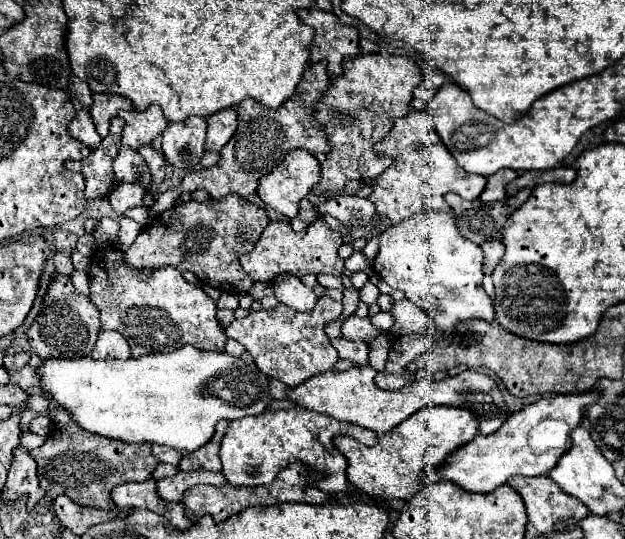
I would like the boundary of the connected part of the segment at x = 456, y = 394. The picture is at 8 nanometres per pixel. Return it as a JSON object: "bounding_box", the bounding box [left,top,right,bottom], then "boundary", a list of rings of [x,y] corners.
{"bounding_box":[287,366,509,434],"boundary":[[[353,366],[345,372],[329,370],[325,374],[317,374],[313,378],[309,378],[307,382],[291,388],[287,392],[287,396],[293,402],[297,402],[297,406],[305,406],[309,410],[329,414],[337,420],[347,420],[347,422],[359,424],[363,428],[375,430],[377,434],[383,434],[383,432],[395,428],[405,418],[415,414],[419,408],[433,406],[433,404],[467,408],[479,422],[479,434],[493,434],[497,428],[503,426],[503,422],[509,416],[503,392],[499,390],[497,382],[481,372],[467,370],[457,376],[447,376],[439,382],[433,378],[425,378],[425,380],[413,382],[401,390],[395,390],[395,392],[381,390],[375,384],[375,374],[377,372],[371,366],[365,366],[365,368]]]}

